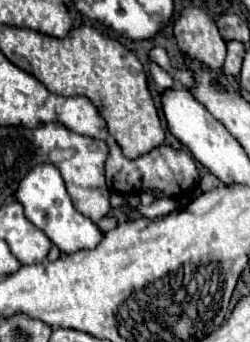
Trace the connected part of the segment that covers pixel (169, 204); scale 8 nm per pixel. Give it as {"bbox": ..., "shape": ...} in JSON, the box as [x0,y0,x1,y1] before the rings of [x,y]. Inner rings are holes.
{"bbox":[139,196,177,218],"shape":[[[163,196],[159,200],[155,200],[151,206],[139,206],[139,212],[147,218],[155,218],[155,216],[163,216],[163,214],[169,214],[177,208],[177,202],[175,198],[171,196]]]}

